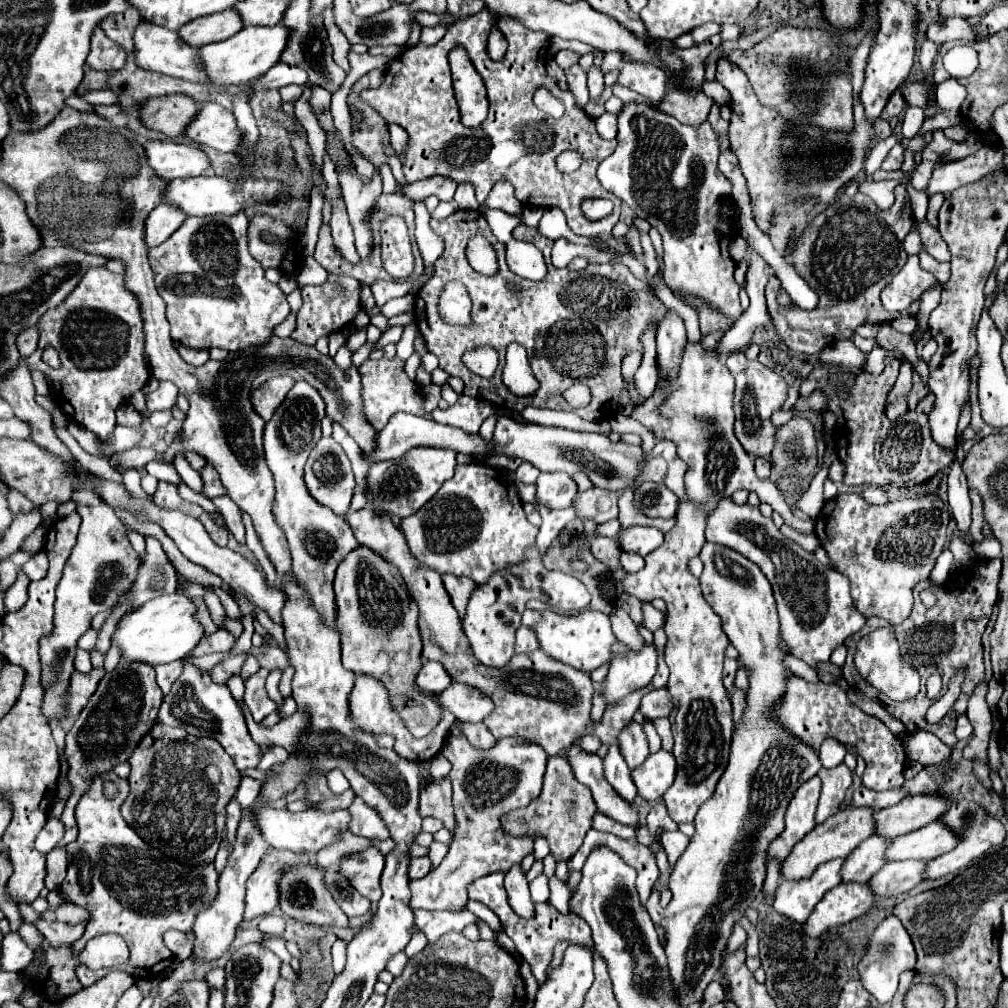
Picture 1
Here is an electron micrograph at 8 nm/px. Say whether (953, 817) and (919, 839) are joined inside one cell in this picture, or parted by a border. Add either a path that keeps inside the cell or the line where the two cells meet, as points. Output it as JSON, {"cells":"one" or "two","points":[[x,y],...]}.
{"cells":"two","points":[[958,838],[954,834],[954,832],[950,830],[950,828],[943,827],[943,824],[939,823],[938,819]]}

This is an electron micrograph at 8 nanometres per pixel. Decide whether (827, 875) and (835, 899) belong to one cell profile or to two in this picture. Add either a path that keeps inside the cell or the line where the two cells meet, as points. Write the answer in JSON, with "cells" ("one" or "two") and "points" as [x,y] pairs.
{"cells":"two","points":[[803,925],[807,917],[814,911],[816,904],[826,895],[826,892],[829,892],[841,883]]}

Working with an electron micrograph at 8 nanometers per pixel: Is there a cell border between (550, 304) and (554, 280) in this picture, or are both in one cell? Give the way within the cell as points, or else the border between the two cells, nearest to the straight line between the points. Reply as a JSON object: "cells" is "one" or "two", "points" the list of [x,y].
{"cells":"one","points":[[551,290]]}

